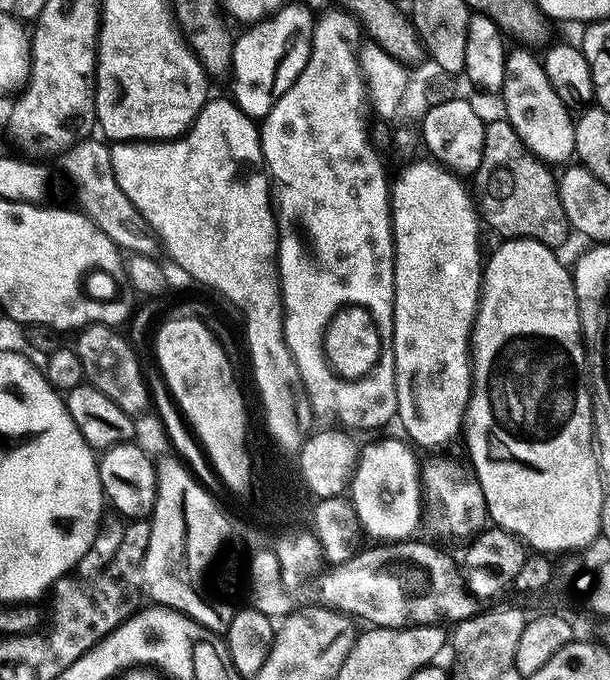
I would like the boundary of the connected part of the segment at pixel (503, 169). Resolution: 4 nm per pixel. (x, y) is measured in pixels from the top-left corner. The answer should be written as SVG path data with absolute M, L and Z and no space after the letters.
M499 119L485 123L484 153L474 173L474 192L483 223L487 227L489 224L500 238L537 240L547 248L560 250L570 237L570 225L562 210L557 177L549 165L528 151L508 119Z

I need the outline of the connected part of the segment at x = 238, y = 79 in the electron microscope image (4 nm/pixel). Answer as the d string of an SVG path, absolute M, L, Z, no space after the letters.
M288 3L264 20L245 27L241 36L235 37L232 46L231 99L247 116L263 118L270 114L274 102L290 90L290 86L302 74L312 49L314 15L304 4Z

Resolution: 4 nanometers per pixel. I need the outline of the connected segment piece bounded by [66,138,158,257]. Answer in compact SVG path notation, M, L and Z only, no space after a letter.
M81 138L67 149L68 154L68 180L72 183L72 188L76 191L76 200L79 211L94 221L98 230L106 234L116 244L116 247L125 253L138 252L143 256L155 257L158 252L158 241L144 223L142 214L122 194L122 186L112 173L112 153L109 145L103 139L92 140L93 138Z

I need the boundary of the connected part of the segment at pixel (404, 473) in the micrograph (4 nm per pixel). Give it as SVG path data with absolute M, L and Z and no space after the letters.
M407 439L376 440L359 449L356 468L352 471L350 499L359 527L366 537L373 536L376 542L405 541L417 535L416 527L420 524L420 492L422 496L422 464L416 461L417 453Z

